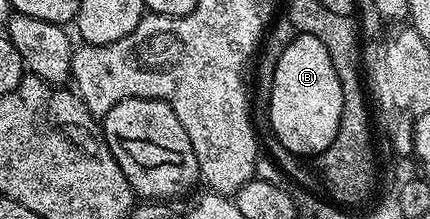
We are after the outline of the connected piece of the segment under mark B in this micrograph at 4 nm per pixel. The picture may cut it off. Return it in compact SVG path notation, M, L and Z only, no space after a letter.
M297 34L278 58L270 92L269 120L274 136L294 154L315 156L330 148L342 120L342 89L330 52L314 36Z

